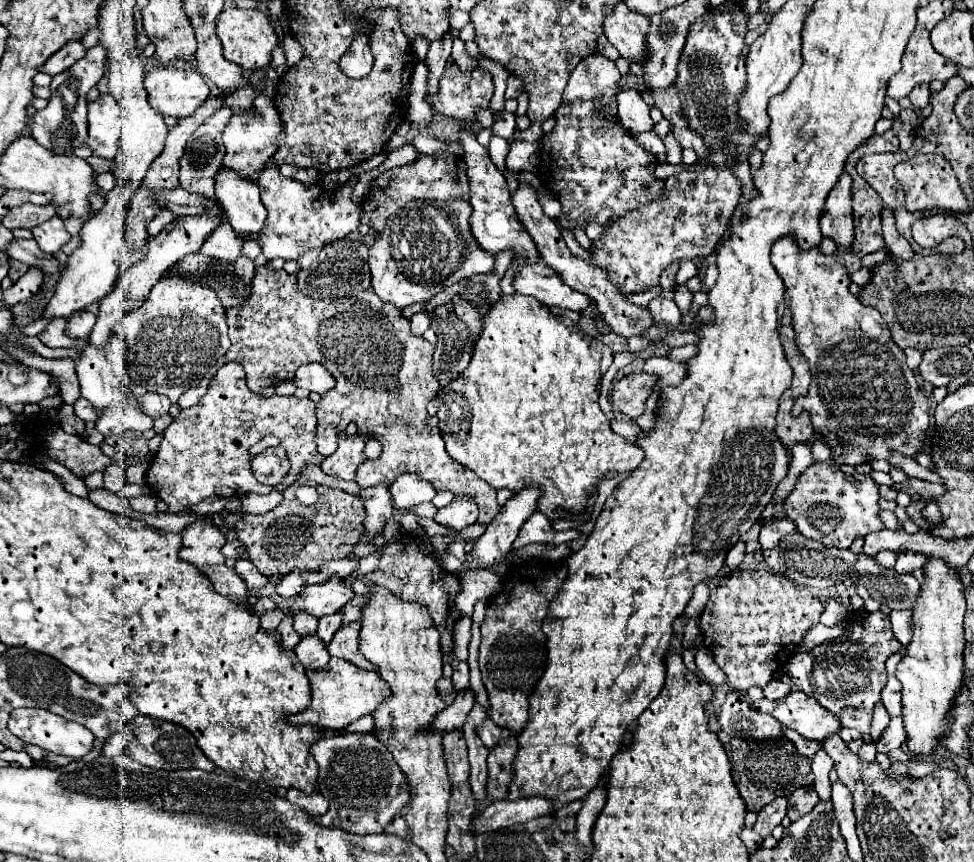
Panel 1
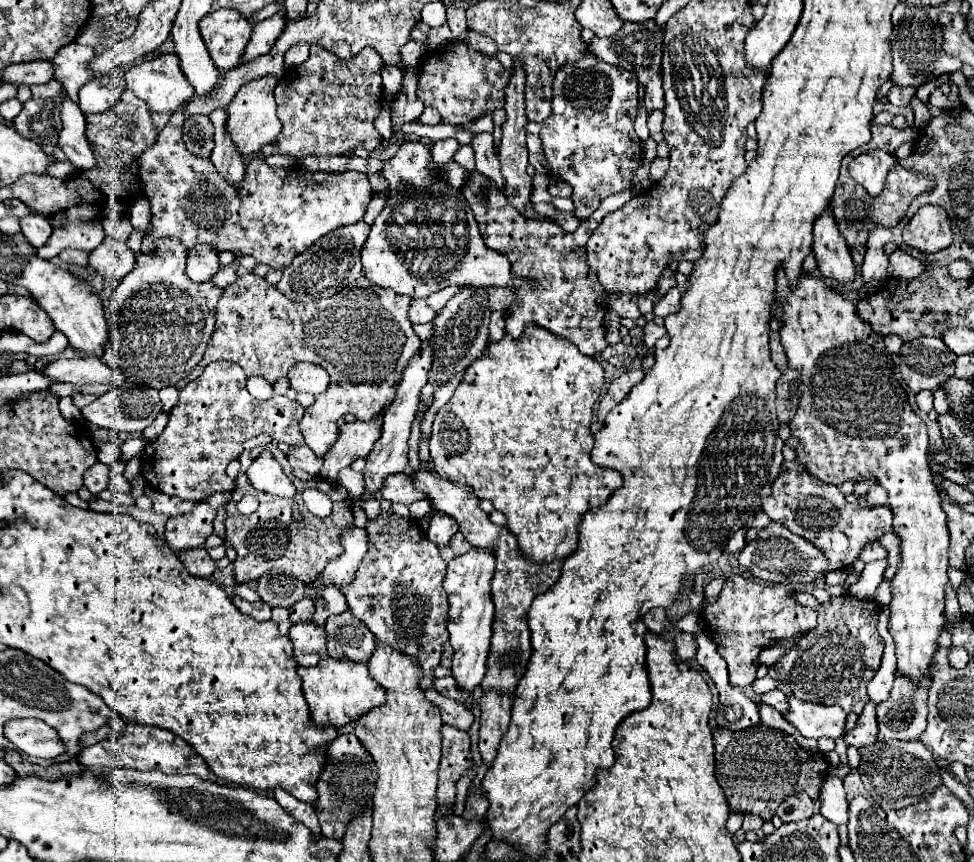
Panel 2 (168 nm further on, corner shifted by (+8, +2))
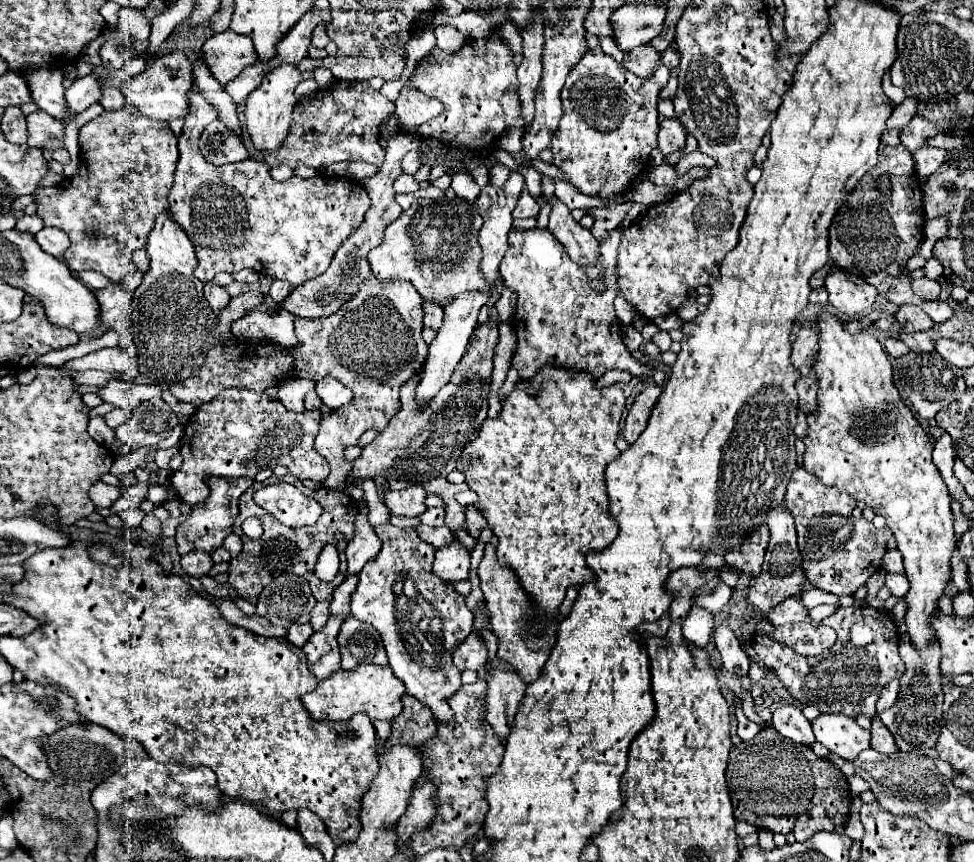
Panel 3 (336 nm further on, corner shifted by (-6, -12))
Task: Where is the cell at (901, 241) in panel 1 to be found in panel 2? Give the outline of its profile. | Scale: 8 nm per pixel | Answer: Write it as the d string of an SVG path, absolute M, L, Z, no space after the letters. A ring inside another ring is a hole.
M904 250L892 252L892 256L890 256L890 266L888 266L888 272L890 272L892 276L896 276L896 278L902 278L902 276L904 276L904 278L914 278L914 276L918 276L922 270L926 270L926 266L924 266L920 260L908 256Z

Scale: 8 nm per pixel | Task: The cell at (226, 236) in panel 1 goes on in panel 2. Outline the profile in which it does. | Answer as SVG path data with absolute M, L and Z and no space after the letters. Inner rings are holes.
M202 244L188 252L186 274L190 280L208 282L208 280L212 280L212 276L218 270L220 270L220 260L218 260L218 252L212 244Z

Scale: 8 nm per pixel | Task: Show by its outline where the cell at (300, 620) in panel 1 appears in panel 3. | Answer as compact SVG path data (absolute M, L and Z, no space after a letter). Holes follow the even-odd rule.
M322 600L322 602L318 602L318 604L314 606L314 610L312 610L312 620L310 620L310 624L312 624L314 630L320 630L320 628L326 624L326 620L330 618L330 606L328 606L328 604L330 604L328 600Z

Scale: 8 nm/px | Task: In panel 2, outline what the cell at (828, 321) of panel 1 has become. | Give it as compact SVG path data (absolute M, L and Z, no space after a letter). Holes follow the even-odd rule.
M780 266L778 268L778 274L776 274L776 320L782 322L780 326L780 340L782 340L782 346L786 350L786 356L788 356L788 364L796 370L800 370L800 380L794 380L794 388L792 392L798 396L798 410L796 410L796 416L792 418L790 422L790 430L792 430L792 436L796 436L800 440L798 448L796 448L796 460L800 464L804 464L808 468L810 474L814 474L818 480L822 482L828 482L828 484L836 484L840 486L842 480L874 480L876 484L884 486L888 490L888 502L886 506L894 512L894 524L892 524L892 530L900 536L902 544L902 564L892 580L892 602L890 602L890 634L896 642L896 658L898 658L898 674L900 676L906 676L908 680L914 680L914 684L920 684L920 680L926 680L930 678L930 666L932 666L932 660L934 660L934 654L938 652L938 636L940 632L944 630L944 624L946 624L946 612L944 612L944 602L946 602L946 584L948 584L948 528L946 528L946 516L944 516L944 510L940 506L940 498L938 498L938 488L934 486L932 482L932 472L930 472L930 466L928 466L928 434L926 434L926 424L922 422L920 416L914 414L914 410L910 408L908 404L908 394L906 390L902 388L900 380L894 376L894 362L892 362L892 356L888 352L882 352L886 350L884 348L884 336L874 332L872 326L864 320L860 320L858 312L856 312L856 306L854 302L850 302L848 298L842 296L840 290L828 286L822 278L818 276L810 276L810 274L804 274L798 276L798 282L796 286L790 286L788 282L788 276L784 272L784 268Z

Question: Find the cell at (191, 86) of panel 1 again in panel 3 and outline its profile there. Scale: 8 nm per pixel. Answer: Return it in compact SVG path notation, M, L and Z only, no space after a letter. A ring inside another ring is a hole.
M174 48L166 56L158 58L154 64L146 66L140 74L132 76L128 82L124 82L122 92L126 100L144 116L152 120L174 120L184 118L188 110L188 94L192 86L192 62L188 60L186 52L180 48Z

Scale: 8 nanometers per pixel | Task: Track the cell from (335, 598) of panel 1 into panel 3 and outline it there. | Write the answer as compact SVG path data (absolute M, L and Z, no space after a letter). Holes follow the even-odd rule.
M364 504L358 506L358 518L354 520L354 538L348 542L346 558L348 558L348 572L358 574L362 566L372 560L380 550L380 538L374 534L374 528L368 522L368 508Z

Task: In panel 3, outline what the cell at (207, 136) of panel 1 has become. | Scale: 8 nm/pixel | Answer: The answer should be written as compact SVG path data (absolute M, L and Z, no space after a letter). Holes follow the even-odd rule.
M214 120L204 128L200 136L200 152L206 162L214 166L244 162L250 158L250 150L246 148L244 140L220 120Z

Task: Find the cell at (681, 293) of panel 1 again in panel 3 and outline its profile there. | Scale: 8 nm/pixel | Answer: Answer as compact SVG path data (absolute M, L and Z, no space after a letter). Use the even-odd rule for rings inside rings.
M662 316L662 318L656 318L656 320L652 320L660 330L674 330L674 328L680 328L682 326L682 322L678 320L678 316Z

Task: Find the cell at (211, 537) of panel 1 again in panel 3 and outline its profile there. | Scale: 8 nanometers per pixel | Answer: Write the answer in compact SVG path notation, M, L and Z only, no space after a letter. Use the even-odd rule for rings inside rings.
M206 478L210 486L210 494L206 502L192 508L192 514L176 528L176 544L178 554L188 554L190 550L212 552L214 548L222 546L224 539L232 533L232 524L238 516L238 498L254 486L250 478Z

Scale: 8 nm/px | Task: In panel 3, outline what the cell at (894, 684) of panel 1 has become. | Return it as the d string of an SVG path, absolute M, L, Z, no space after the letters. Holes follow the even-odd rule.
M898 682L886 684L886 686L882 688L882 692L880 692L880 698L878 698L878 704L876 704L876 712L880 714L880 712L884 712L888 706L892 706L894 700L896 700L896 696L898 696Z

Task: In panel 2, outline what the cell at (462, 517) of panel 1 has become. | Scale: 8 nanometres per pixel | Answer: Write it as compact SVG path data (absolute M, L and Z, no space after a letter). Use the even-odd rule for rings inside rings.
M438 512L430 520L428 540L434 542L436 546L446 546L450 542L452 534L456 534L456 532L458 532L456 520L452 520L450 516L444 516L444 512Z

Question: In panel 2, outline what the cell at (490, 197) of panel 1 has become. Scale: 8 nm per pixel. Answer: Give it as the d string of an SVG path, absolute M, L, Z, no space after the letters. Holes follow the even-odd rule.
M474 170L468 176L468 184L464 184L460 192L476 216L484 244L504 254L518 276L536 278L536 284L516 290L518 304L510 306L506 312L506 332L518 338L526 322L536 322L546 330L574 342L580 352L588 356L600 354L608 346L604 338L606 290L596 280L596 274L588 274L586 242L608 212L622 208L632 198L632 190L608 196L608 200L604 200L588 220L580 222L576 232L566 232L552 220L522 216L506 202L502 190L496 188L496 184L492 184L492 192L488 192L488 200L484 200L480 196L480 184L492 184L492 180L488 176L480 176L480 172Z

